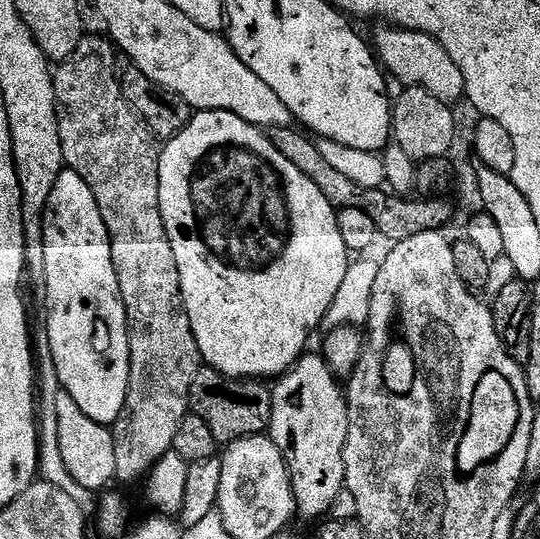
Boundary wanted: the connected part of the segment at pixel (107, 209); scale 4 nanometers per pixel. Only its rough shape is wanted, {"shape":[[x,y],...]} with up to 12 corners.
{"shape":[[83,35],[62,159],[108,230],[130,389],[117,483],[172,451],[204,361],[160,214],[160,144]]}

